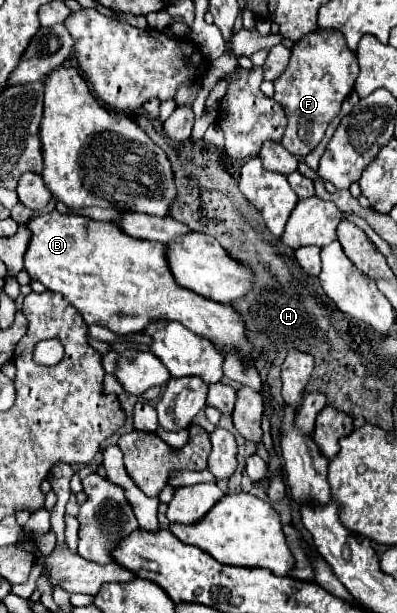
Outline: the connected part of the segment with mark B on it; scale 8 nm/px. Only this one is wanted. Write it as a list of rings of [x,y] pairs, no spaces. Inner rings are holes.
[[[50,211],[36,215],[28,221],[28,227],[32,231],[32,239],[28,245],[28,251],[24,255],[24,267],[30,273],[32,279],[38,279],[46,285],[46,289],[60,293],[70,305],[74,305],[84,321],[88,325],[102,325],[110,331],[124,335],[132,331],[142,331],[150,321],[156,319],[176,319],[190,331],[194,331],[200,337],[206,337],[222,357],[226,357],[228,351],[238,353],[246,367],[252,367],[252,361],[262,353],[258,347],[254,347],[252,341],[246,339],[246,321],[242,313],[238,313],[232,305],[222,305],[216,301],[210,301],[186,287],[180,287],[170,271],[168,265],[168,247],[162,243],[150,243],[142,239],[134,239],[126,235],[118,223],[114,221],[94,221],[84,215],[64,215],[60,211]]]

